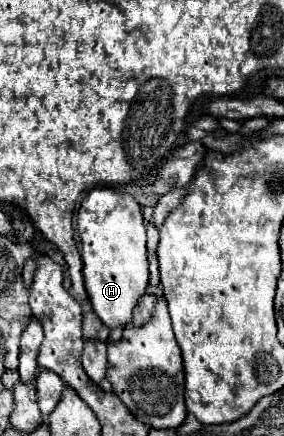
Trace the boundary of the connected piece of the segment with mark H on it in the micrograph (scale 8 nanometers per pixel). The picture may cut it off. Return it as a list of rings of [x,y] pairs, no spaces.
[[[110,188],[90,190],[78,210],[78,236],[84,288],[94,314],[110,330],[126,328],[132,322],[134,306],[148,288],[146,228],[138,202],[130,194]]]

